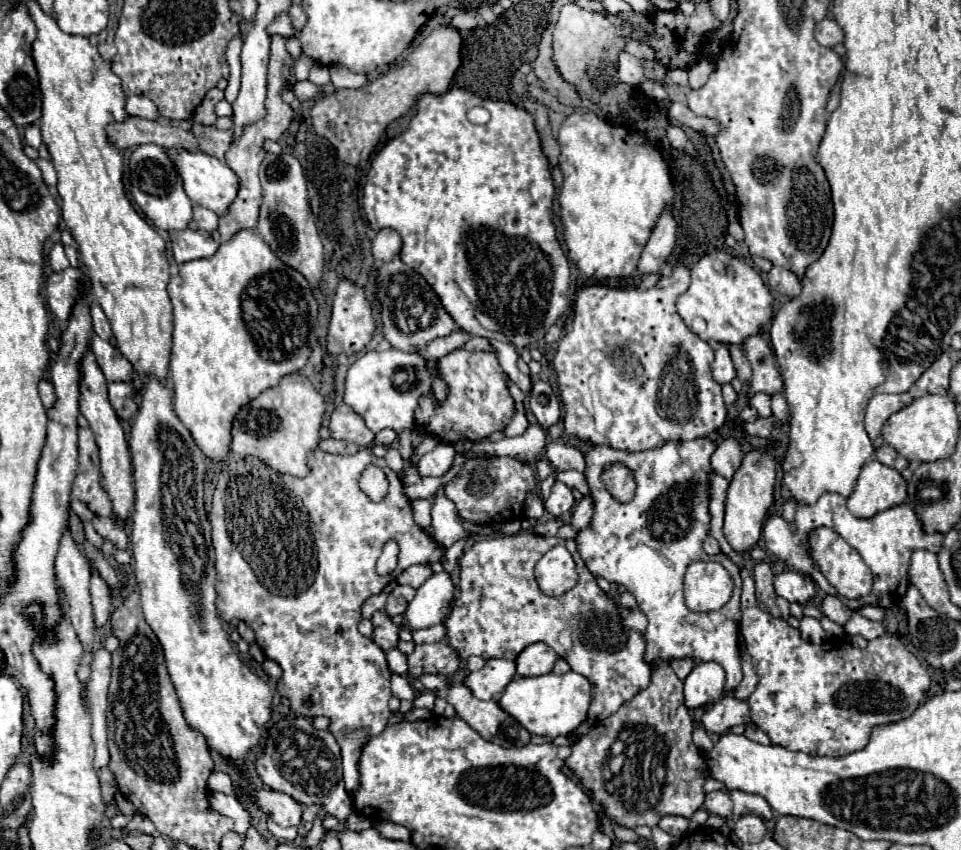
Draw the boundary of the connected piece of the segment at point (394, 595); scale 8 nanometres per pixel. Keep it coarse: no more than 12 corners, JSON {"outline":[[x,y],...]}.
{"outline":[[396,586],[388,594],[386,614],[404,614],[416,590]]}

